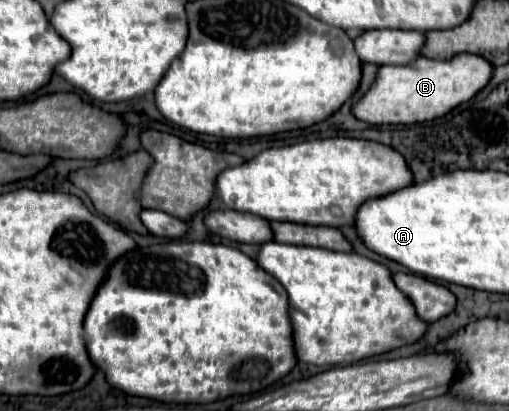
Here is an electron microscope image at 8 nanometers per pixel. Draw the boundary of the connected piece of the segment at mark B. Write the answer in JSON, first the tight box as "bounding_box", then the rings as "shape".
{"bounding_box":[351,52,493,124],"shape":[[[469,52],[455,54],[449,60],[431,60],[417,56],[411,64],[405,66],[381,66],[377,70],[375,82],[371,88],[353,104],[351,112],[355,118],[369,124],[413,124],[439,118],[459,106],[461,102],[471,100],[491,78],[493,66]]]}

